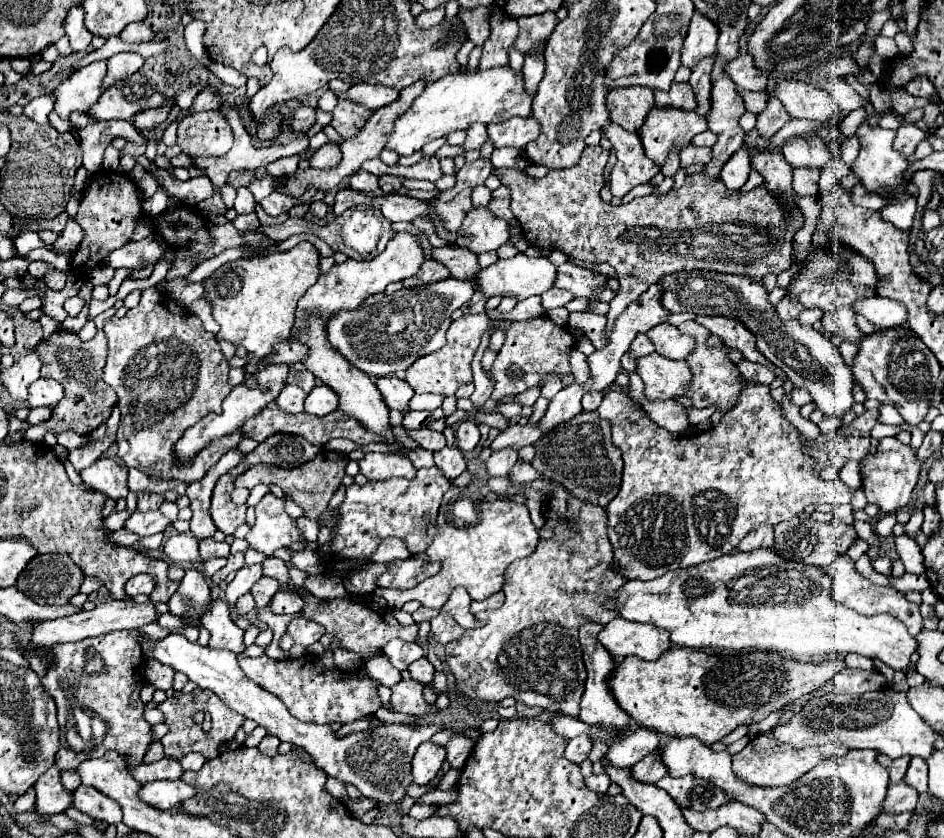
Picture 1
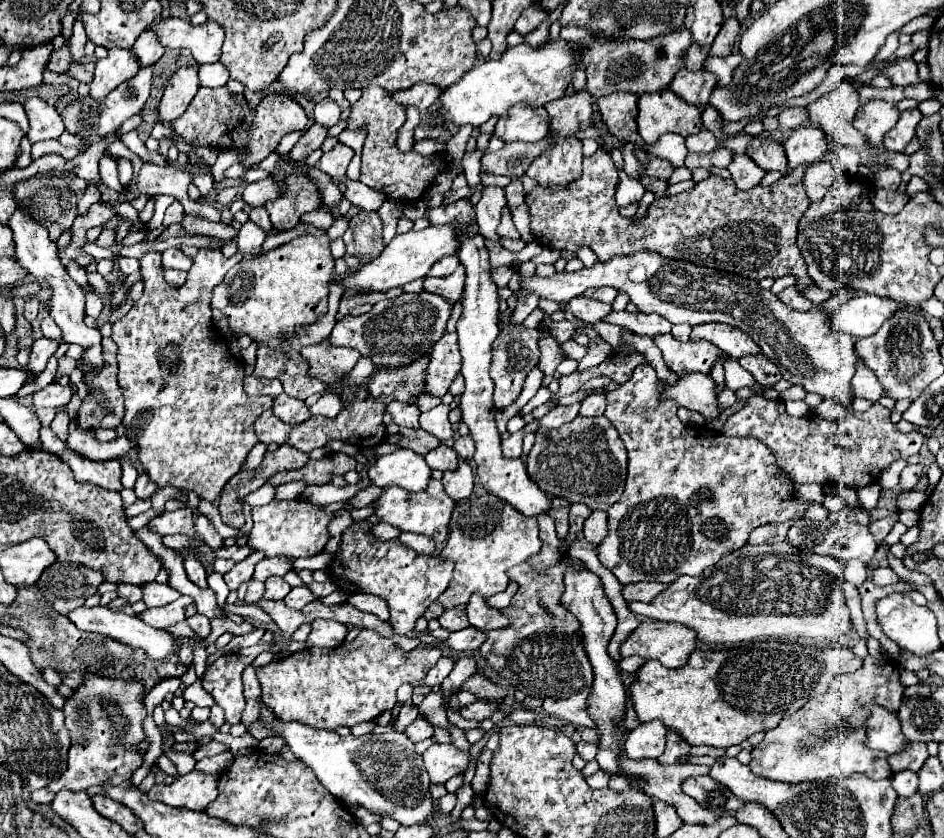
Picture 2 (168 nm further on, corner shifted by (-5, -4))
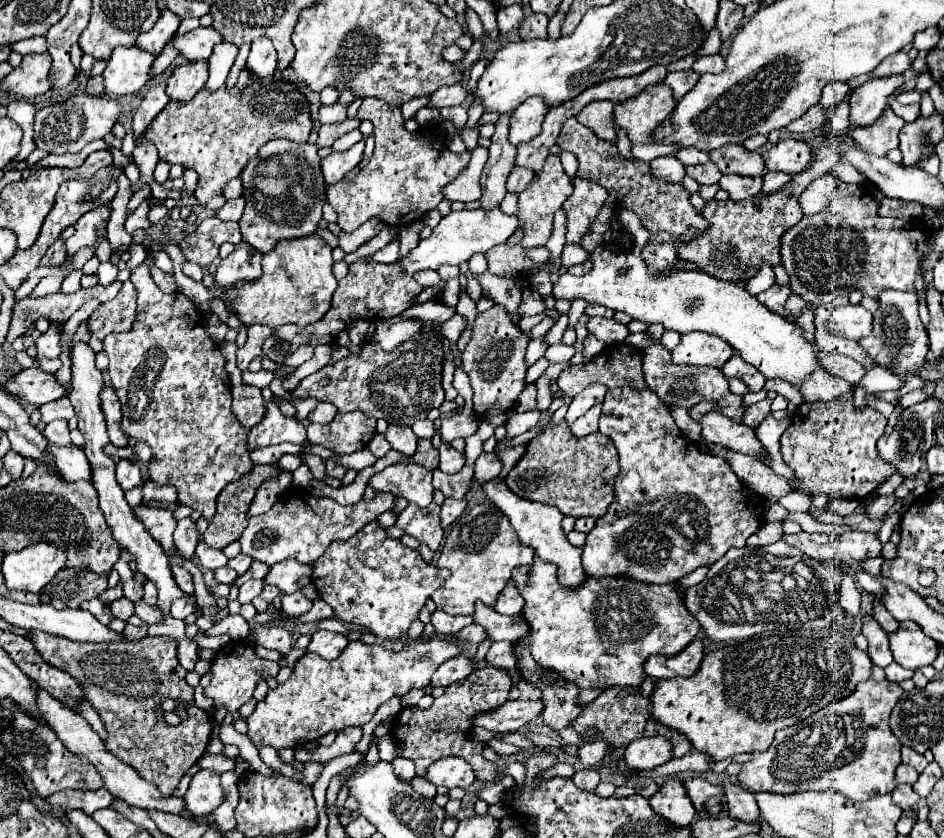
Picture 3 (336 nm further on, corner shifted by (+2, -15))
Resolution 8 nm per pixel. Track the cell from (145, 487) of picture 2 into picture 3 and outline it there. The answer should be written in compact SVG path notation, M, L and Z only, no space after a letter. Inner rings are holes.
M118 461L116 463L116 477L118 477L118 483L124 491L130 491L134 487L144 485L140 469L132 461Z

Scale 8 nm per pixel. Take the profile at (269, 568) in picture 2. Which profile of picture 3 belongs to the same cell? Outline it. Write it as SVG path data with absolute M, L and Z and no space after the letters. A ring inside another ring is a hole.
M288 559L272 565L268 575L264 577L264 583L276 585L282 593L296 593L298 589L310 583L310 573L310 565L302 565L296 559Z

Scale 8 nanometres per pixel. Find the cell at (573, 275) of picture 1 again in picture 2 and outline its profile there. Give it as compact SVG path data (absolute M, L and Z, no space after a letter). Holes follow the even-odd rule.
M595 288L591 292L585 292L587 298L595 298L595 300L601 300L601 302L609 302L609 304L615 300L617 294L619 292L615 292L613 288Z

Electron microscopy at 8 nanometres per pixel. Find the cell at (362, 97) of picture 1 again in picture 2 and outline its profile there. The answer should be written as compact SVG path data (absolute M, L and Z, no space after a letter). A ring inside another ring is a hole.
M423 82L423 84L415 84L415 88L411 88L411 90L407 90L407 92L395 92L395 94L391 94L391 96L393 96L393 100L399 100L399 104L403 104L403 106L413 104L413 106L417 106L421 112L425 112L425 110L429 110L431 106L439 104L441 92L443 92L443 90L441 90L439 86Z

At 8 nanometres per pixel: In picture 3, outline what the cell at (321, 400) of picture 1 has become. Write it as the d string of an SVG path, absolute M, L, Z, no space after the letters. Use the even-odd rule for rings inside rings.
M320 403L314 411L310 411L308 419L312 423L320 423L320 425L326 425L326 423L332 423L332 419L336 417L338 409L332 405L332 403Z

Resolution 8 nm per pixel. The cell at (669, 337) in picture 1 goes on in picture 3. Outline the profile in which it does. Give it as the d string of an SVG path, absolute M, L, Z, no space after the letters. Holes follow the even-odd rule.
M652 345L642 351L642 363L644 363L644 379L652 391L658 393L658 397L666 405L682 405L682 407L692 407L700 403L702 399L716 399L720 405L720 413L734 421L742 421L744 405L740 395L732 395L728 391L728 379L724 373L716 367L700 367L700 365L676 365L670 359L670 351L664 349L662 345Z

